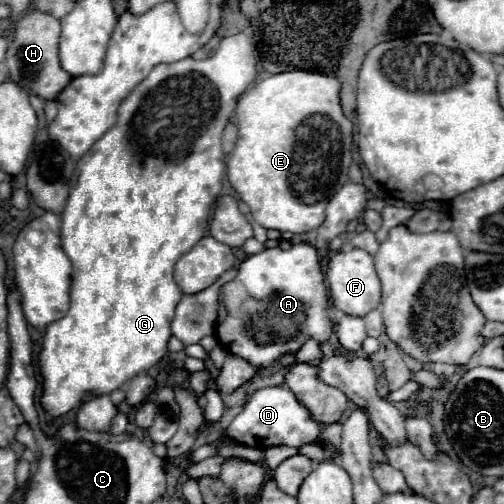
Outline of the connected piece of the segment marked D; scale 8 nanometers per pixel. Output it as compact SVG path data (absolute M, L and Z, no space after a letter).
M270 386L270 388L260 388L254 392L254 396L248 400L244 410L232 420L232 424L226 428L228 438L232 438L238 444L254 446L254 448L270 448L270 446L304 446L310 442L316 442L320 436L320 424L312 420L308 410L300 406L292 390L286 386Z

